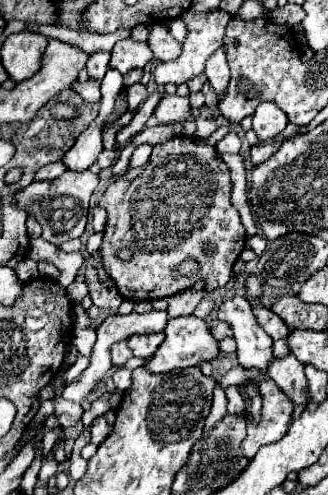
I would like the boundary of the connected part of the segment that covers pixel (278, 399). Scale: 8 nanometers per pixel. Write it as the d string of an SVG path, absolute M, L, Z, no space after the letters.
M266 376L266 380L252 380L262 392L262 420L256 428L248 428L248 436L242 440L242 454L252 458L260 446L272 444L286 434L286 424L294 410L292 400Z

